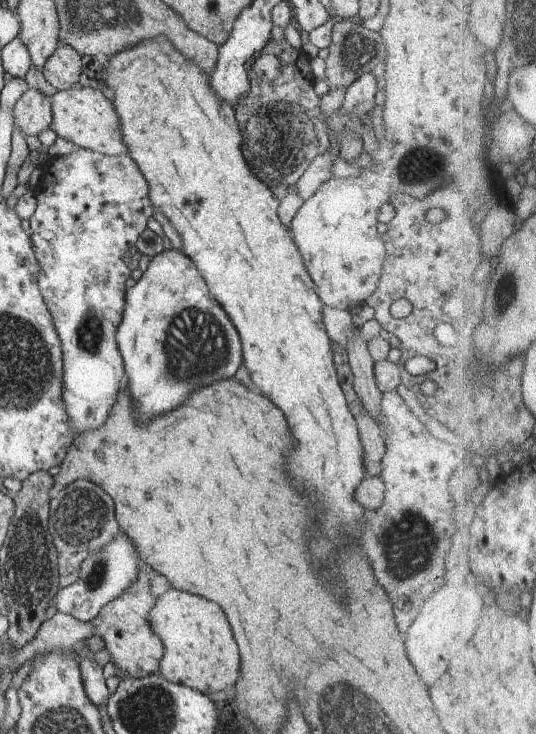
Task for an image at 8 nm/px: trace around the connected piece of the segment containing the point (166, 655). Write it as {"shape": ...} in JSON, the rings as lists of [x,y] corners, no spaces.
{"shape":[[[172,587],[157,597],[149,623],[163,642],[159,672],[166,680],[185,684],[205,695],[236,684],[240,676],[240,654],[230,624],[218,604]]]}

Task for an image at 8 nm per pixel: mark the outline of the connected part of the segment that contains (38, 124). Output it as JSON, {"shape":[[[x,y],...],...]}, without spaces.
{"shape":[[[28,87],[14,107],[15,127],[34,136],[49,128],[52,120],[51,100],[37,88]]]}

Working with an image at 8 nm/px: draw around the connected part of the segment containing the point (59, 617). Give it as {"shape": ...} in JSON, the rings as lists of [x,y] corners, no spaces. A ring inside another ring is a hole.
{"shape":[[[58,611],[53,618],[45,620],[35,638],[31,641],[32,650],[38,654],[62,648],[75,649],[85,638],[95,635],[96,628],[91,621],[82,622],[73,616]]]}

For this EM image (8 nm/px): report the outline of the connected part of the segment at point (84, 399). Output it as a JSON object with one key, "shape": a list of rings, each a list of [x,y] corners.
{"shape":[[[75,147],[71,154],[64,155],[62,158],[54,158],[54,160],[52,160],[52,166],[46,168],[46,174],[44,174],[44,176],[52,176],[52,180],[44,186],[46,190],[42,190],[42,192],[38,191],[35,195],[37,198],[37,207],[34,214],[29,218],[30,230],[32,230],[32,235],[29,237],[31,238],[37,263],[39,264],[37,285],[52,315],[53,325],[61,340],[63,350],[63,397],[67,404],[69,423],[71,424],[71,431],[73,432],[73,440],[75,442],[77,436],[81,435],[81,432],[98,428],[106,420],[110,409],[114,406],[119,396],[119,392],[126,388],[128,378],[125,375],[125,364],[116,338],[125,305],[126,286],[124,284],[126,284],[126,280],[128,280],[131,273],[129,269],[130,266],[125,263],[123,258],[128,255],[131,248],[135,246],[138,238],[140,238],[140,234],[142,234],[147,227],[146,224],[148,224],[148,218],[152,216],[154,206],[149,197],[149,184],[139,169],[137,162],[134,162],[128,154],[110,156],[91,151],[90,149]]]}

